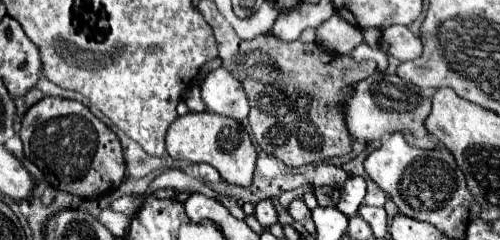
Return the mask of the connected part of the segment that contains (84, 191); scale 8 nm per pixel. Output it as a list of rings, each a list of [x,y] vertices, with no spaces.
[[[57,96],[39,100],[25,112],[19,136],[23,140],[25,158],[29,162],[33,162],[39,170],[43,170],[49,186],[53,186],[57,190],[63,190],[63,192],[79,196],[79,198],[93,198],[93,196],[103,194],[109,188],[117,188],[123,180],[125,160],[123,160],[119,138],[115,136],[115,132],[111,128],[107,128],[99,118],[95,118],[89,112],[89,108],[83,106],[81,102],[57,98]]]

